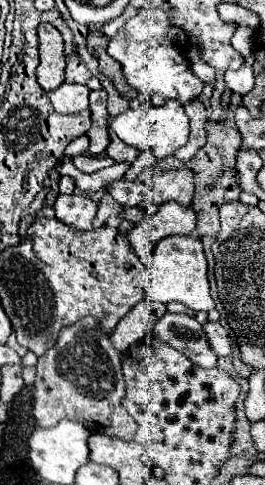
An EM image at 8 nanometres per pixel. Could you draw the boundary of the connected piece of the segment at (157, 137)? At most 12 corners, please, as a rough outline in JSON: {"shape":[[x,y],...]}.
{"shape":[[180,101],[110,117],[130,147],[162,159],[188,141]]}

